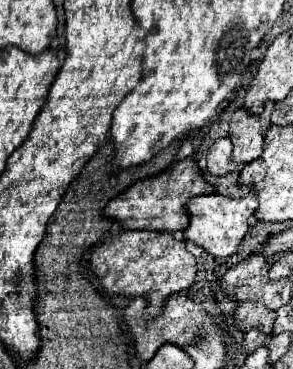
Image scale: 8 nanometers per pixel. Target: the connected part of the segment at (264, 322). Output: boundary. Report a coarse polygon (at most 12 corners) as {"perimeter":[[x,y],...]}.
{"perimeter":[[241,302],[235,324],[243,332],[273,330],[277,312],[261,302]]}

